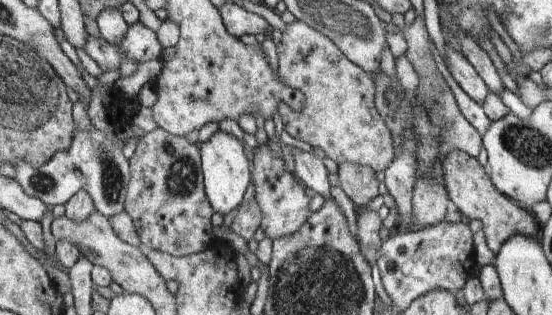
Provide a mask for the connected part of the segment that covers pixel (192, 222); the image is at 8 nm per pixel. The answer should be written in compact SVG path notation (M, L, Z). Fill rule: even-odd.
M158 126L138 139L137 148L128 163L131 180L124 211L136 226L142 248L176 257L203 251L211 240L214 208L205 196L199 148L186 137L172 135Z

